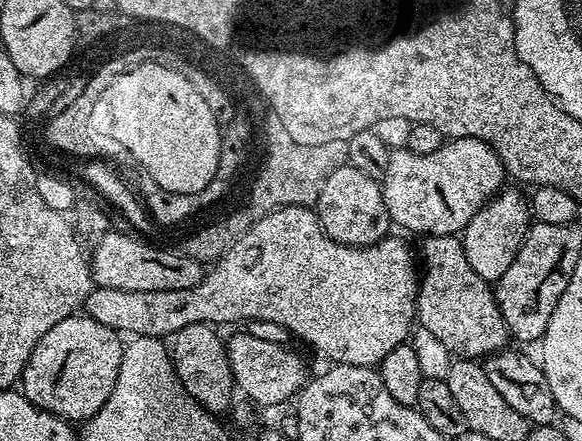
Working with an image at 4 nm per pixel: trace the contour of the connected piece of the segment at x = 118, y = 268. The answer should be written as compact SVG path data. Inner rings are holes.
M110 229L96 240L89 259L92 282L107 289L154 291L155 289L191 289L203 274L202 264L189 256L180 255L165 247L152 247L136 234L124 235ZM137 238L137 239L136 239Z

